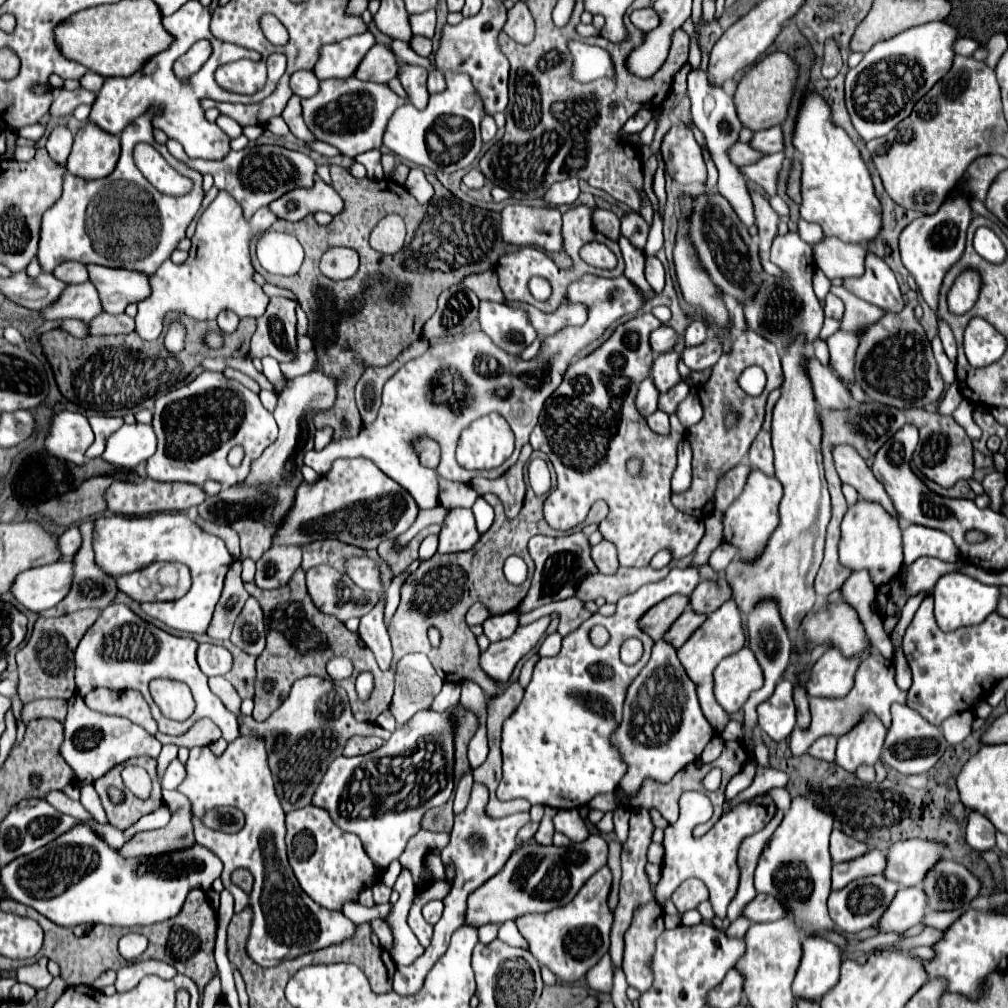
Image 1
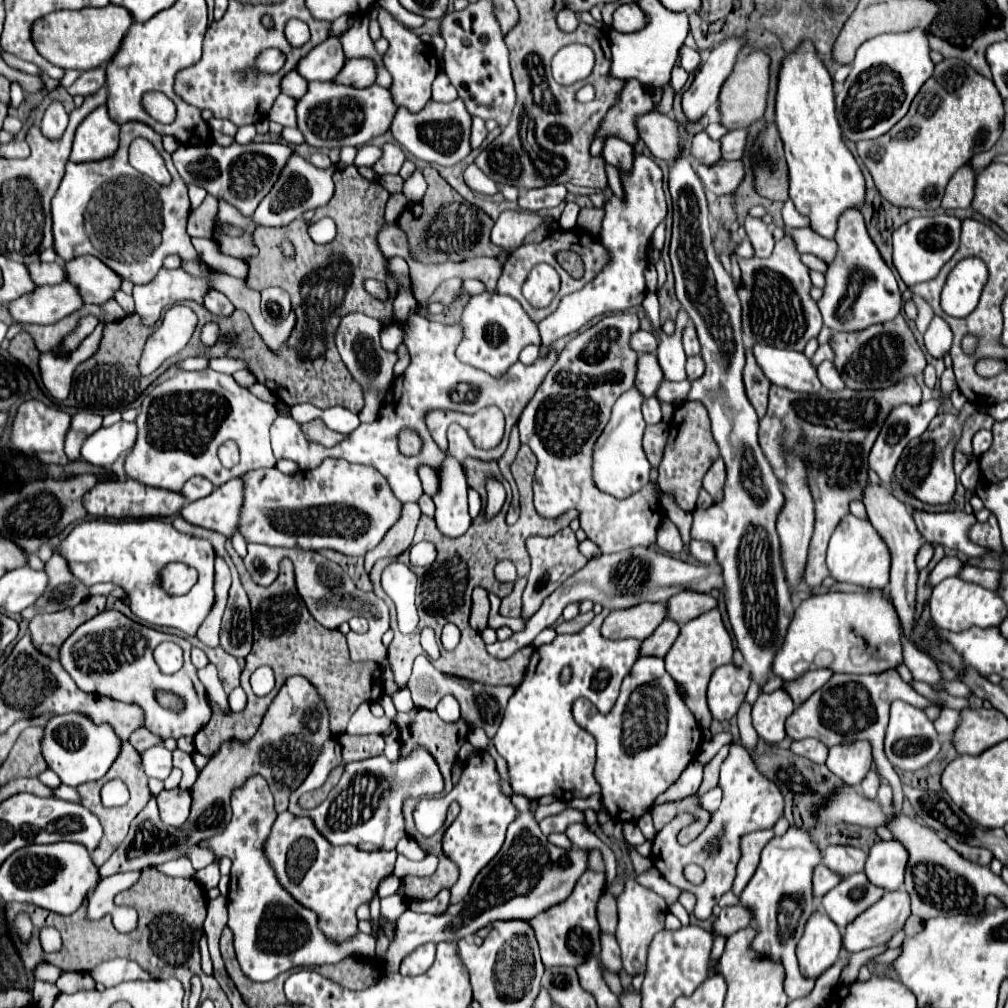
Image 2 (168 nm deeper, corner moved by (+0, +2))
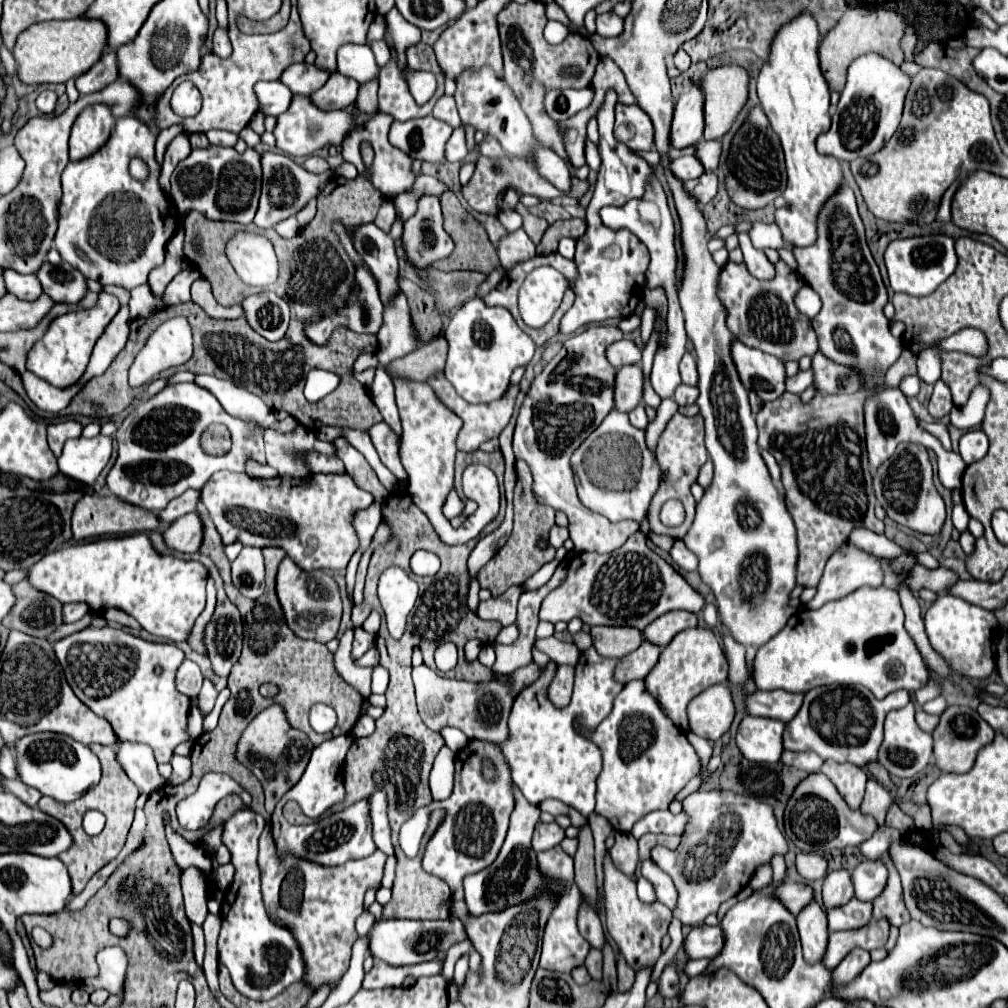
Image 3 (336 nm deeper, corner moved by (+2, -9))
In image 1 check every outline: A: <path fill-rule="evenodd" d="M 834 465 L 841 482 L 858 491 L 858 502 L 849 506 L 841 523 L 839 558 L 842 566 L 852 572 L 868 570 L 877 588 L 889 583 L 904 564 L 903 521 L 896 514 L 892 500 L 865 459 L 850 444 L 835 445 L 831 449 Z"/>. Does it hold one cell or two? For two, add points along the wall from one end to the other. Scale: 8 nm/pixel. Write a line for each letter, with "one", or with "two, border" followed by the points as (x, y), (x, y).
A: two, border (859, 498), (877, 501), (896, 516)

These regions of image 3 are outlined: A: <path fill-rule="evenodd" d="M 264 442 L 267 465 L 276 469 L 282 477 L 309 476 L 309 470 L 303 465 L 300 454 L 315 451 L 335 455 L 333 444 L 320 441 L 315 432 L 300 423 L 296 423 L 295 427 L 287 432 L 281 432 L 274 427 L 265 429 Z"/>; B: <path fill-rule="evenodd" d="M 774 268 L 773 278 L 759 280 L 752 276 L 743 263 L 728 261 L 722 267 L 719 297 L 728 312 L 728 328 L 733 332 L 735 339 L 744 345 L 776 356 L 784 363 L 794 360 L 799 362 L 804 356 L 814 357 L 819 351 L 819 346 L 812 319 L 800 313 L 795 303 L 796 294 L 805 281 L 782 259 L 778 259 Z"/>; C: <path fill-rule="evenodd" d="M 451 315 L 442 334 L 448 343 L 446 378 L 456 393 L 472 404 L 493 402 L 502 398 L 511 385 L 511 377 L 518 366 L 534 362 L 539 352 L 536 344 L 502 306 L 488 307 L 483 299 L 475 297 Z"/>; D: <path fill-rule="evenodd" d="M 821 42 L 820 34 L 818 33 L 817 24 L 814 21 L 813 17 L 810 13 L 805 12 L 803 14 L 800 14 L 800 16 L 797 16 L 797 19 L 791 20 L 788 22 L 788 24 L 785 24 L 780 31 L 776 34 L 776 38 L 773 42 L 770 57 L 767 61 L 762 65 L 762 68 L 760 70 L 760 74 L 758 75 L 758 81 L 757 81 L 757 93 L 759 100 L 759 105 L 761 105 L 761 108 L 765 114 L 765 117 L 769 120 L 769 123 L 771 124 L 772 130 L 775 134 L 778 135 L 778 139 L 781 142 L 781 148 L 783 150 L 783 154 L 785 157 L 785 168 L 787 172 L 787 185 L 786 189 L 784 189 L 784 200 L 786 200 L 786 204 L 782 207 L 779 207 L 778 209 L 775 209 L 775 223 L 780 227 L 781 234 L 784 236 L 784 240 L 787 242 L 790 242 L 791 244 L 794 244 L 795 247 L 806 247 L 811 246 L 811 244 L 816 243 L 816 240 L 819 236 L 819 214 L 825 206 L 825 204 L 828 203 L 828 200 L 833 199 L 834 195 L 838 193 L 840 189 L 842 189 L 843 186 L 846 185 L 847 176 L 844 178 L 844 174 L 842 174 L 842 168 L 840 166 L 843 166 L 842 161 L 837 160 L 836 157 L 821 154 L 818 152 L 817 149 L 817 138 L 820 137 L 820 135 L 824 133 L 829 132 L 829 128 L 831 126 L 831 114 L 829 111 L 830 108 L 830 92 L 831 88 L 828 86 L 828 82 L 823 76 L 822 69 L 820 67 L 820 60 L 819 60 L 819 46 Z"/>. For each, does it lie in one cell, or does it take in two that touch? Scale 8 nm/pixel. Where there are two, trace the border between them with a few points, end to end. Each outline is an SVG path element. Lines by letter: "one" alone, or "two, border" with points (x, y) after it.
A: one
B: one
C: one
D: one

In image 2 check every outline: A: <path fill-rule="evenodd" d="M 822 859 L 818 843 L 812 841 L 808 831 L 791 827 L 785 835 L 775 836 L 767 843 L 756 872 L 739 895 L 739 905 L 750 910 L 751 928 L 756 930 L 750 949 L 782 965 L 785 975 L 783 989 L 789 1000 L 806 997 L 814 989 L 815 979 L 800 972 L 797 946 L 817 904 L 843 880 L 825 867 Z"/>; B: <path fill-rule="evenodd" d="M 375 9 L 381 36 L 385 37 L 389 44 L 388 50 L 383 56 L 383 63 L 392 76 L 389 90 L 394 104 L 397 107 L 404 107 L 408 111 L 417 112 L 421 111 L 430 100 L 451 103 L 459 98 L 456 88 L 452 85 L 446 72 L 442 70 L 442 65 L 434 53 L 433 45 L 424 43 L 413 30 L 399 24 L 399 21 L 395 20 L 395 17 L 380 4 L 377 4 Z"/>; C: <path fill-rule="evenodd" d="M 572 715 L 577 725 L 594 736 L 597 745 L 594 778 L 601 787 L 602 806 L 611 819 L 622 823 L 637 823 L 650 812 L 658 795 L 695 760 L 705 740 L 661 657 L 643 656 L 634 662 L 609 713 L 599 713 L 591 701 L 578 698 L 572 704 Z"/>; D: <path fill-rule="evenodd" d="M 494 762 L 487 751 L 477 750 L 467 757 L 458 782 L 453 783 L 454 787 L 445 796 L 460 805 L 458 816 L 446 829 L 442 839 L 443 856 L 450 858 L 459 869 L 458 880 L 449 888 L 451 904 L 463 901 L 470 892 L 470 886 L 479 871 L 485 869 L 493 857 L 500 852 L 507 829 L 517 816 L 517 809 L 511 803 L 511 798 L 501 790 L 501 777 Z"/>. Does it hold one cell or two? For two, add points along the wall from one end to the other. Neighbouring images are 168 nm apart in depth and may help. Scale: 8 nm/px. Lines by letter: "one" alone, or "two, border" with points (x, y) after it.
A: two, border (820, 863), (813, 869), (811, 876), (812, 898), (816, 904)
B: two, border (441, 68), (432, 81), (430, 88), (431, 99)
C: one
D: one

